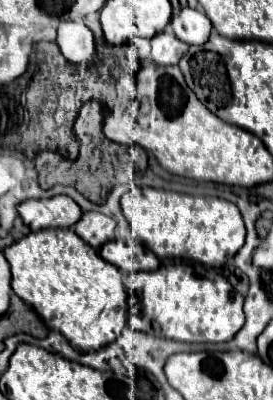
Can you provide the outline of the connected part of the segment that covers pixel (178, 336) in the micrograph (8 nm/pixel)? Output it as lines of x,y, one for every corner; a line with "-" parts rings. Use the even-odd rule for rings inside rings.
165,263
151,273
131,273
125,277
125,287
129,295
129,325
131,329
147,335
175,339
183,343
223,343
229,341
245,323
243,295
237,293
227,279
199,263

